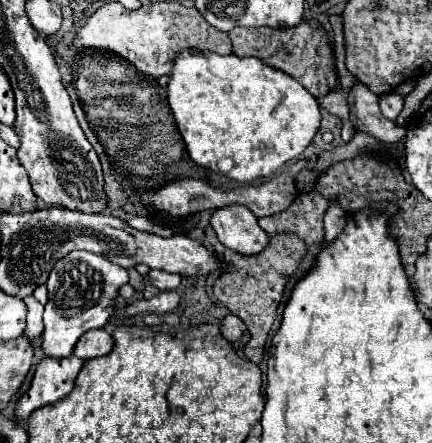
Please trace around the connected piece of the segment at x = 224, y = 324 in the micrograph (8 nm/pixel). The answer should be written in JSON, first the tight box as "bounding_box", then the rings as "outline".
{"bounding_box":[221,314,245,342],"outline":[[[227,314],[227,316],[221,320],[221,334],[223,334],[229,342],[239,340],[241,334],[243,334],[243,330],[245,330],[243,322],[241,322],[237,316],[233,316],[233,314]]]}

